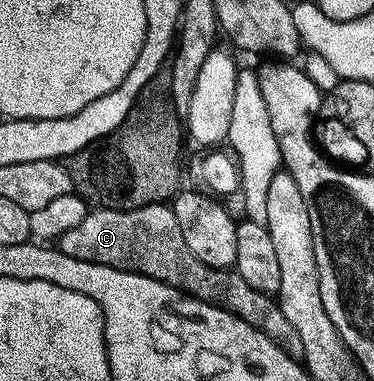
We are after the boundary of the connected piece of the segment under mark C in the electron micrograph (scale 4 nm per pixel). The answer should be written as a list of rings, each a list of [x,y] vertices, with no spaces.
[[[170,204],[150,205],[144,209],[95,209],[88,212],[81,227],[59,238],[57,247],[65,255],[73,255],[73,259],[85,259],[85,263],[108,265],[117,271],[160,281],[198,301],[229,311],[265,334],[290,357],[305,358],[305,343],[301,343],[301,335],[297,335],[293,323],[285,319],[285,311],[278,300],[249,287],[238,271],[214,269],[201,263],[201,259],[189,251],[185,235],[181,235],[181,223],[177,223],[177,215]]]

